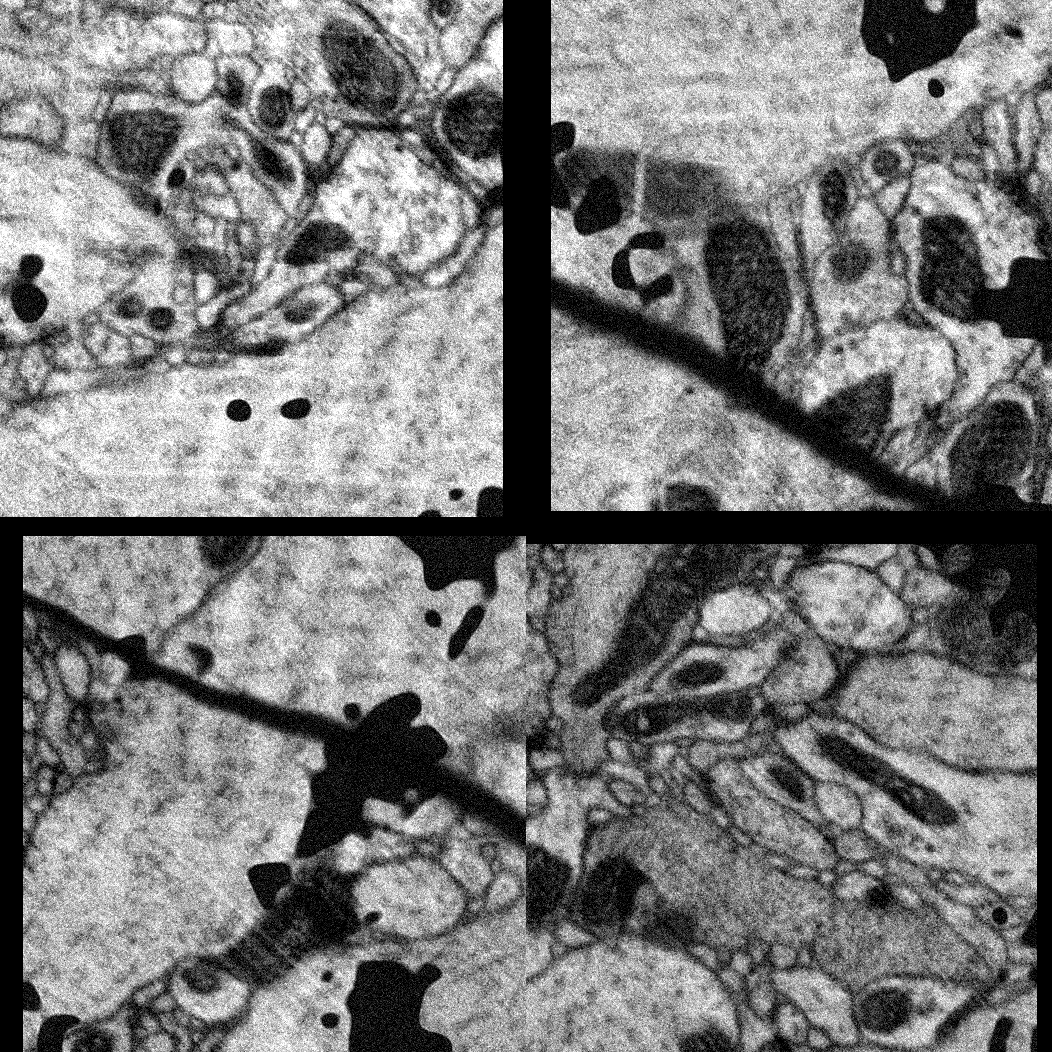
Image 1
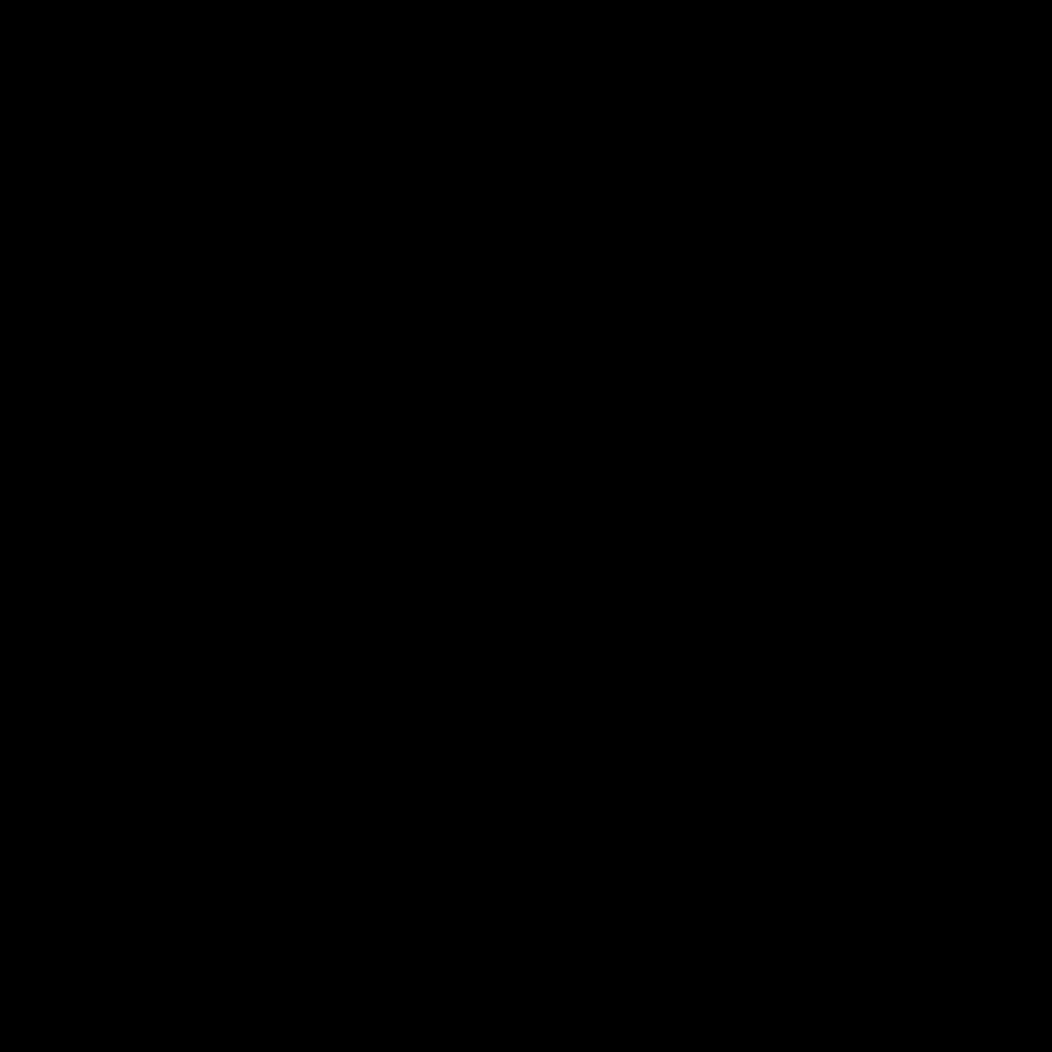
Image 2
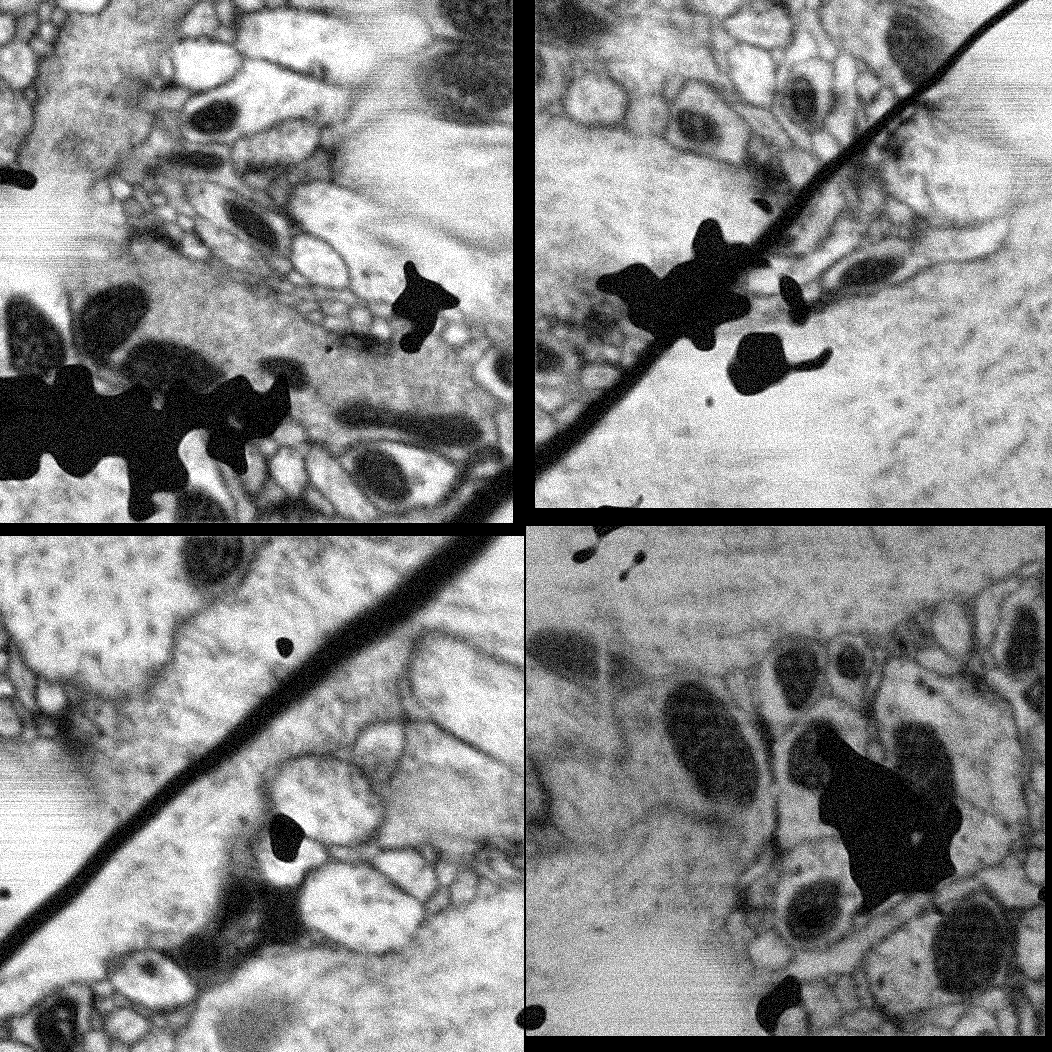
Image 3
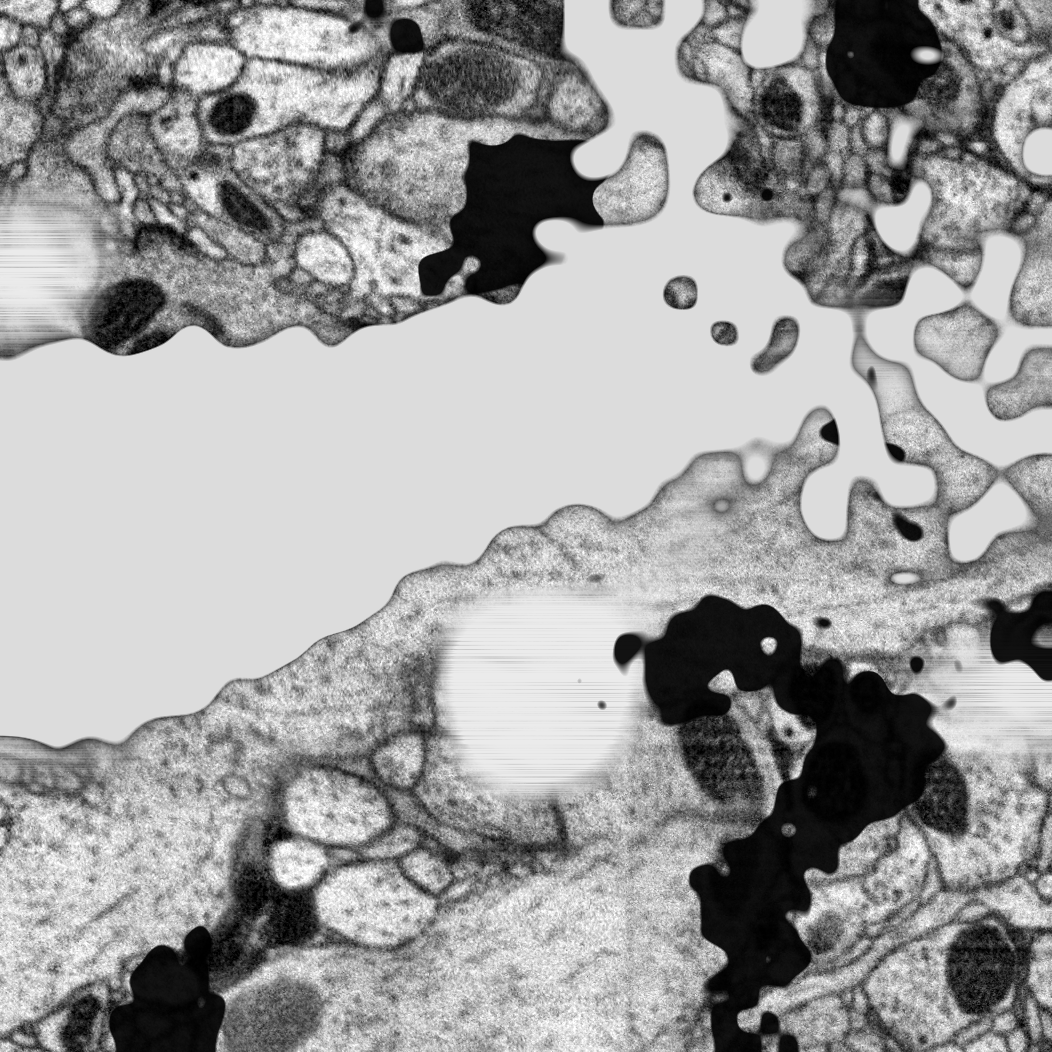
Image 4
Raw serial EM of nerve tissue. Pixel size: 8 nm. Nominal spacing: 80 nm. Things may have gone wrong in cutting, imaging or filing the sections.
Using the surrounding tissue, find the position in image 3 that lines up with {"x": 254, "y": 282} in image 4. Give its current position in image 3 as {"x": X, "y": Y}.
{"x": 247, "y": 285}

